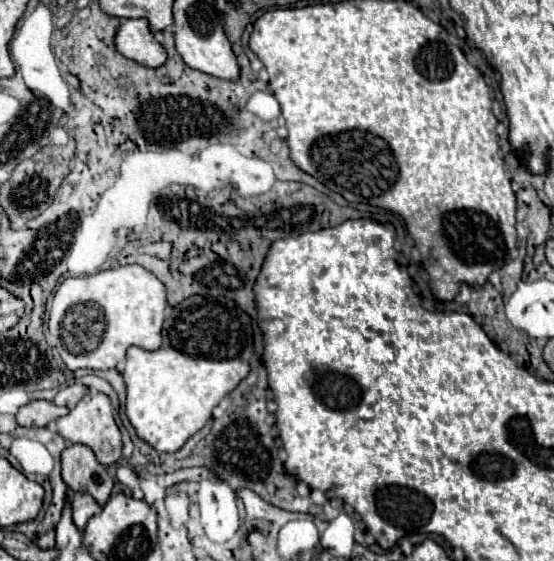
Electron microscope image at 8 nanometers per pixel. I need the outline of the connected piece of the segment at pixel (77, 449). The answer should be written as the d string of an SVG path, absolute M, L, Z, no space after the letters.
M69 445L61 453L63 481L71 491L89 493L99 505L105 505L113 493L113 477L107 467L101 465L95 453L87 445Z

